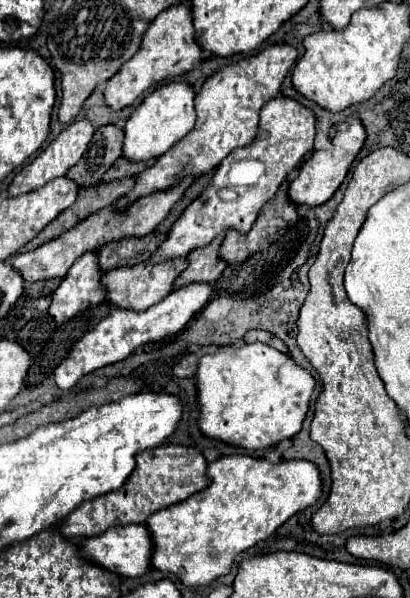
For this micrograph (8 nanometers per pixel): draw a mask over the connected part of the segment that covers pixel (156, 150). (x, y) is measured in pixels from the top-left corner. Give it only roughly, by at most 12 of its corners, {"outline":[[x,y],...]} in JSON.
{"outline":[[186,81],[154,89],[124,127],[130,161],[164,155],[196,121]]}

